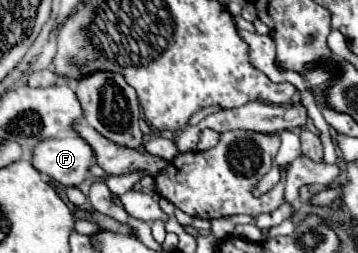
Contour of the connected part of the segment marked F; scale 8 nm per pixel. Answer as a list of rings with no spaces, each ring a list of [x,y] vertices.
[[[78,135],[46,139],[34,147],[32,165],[54,181],[76,187],[80,185],[94,161],[92,147]]]

